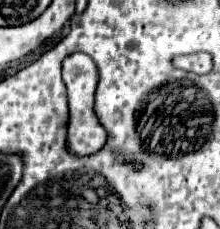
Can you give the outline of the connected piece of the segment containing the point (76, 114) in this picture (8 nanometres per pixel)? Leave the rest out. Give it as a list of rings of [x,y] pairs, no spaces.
[[[73,53],[73,55],[65,57],[63,59],[63,81],[65,81],[67,93],[69,93],[67,145],[77,155],[91,155],[105,145],[105,131],[103,131],[103,127],[99,127],[99,121],[95,119],[95,111],[93,111],[93,97],[95,97],[95,89],[97,89],[97,81],[99,81],[99,73],[97,73],[93,59],[85,53]]]

